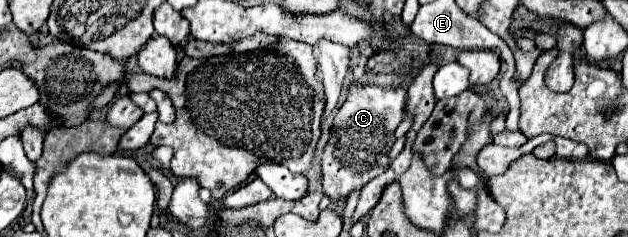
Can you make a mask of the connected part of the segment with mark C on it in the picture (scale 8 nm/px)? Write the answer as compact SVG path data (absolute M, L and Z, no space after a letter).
M350 84L348 98L330 126L330 138L322 152L322 192L338 202L354 190L364 188L372 178L390 166L390 150L396 142L396 128L406 116L406 88L380 88L374 84Z

